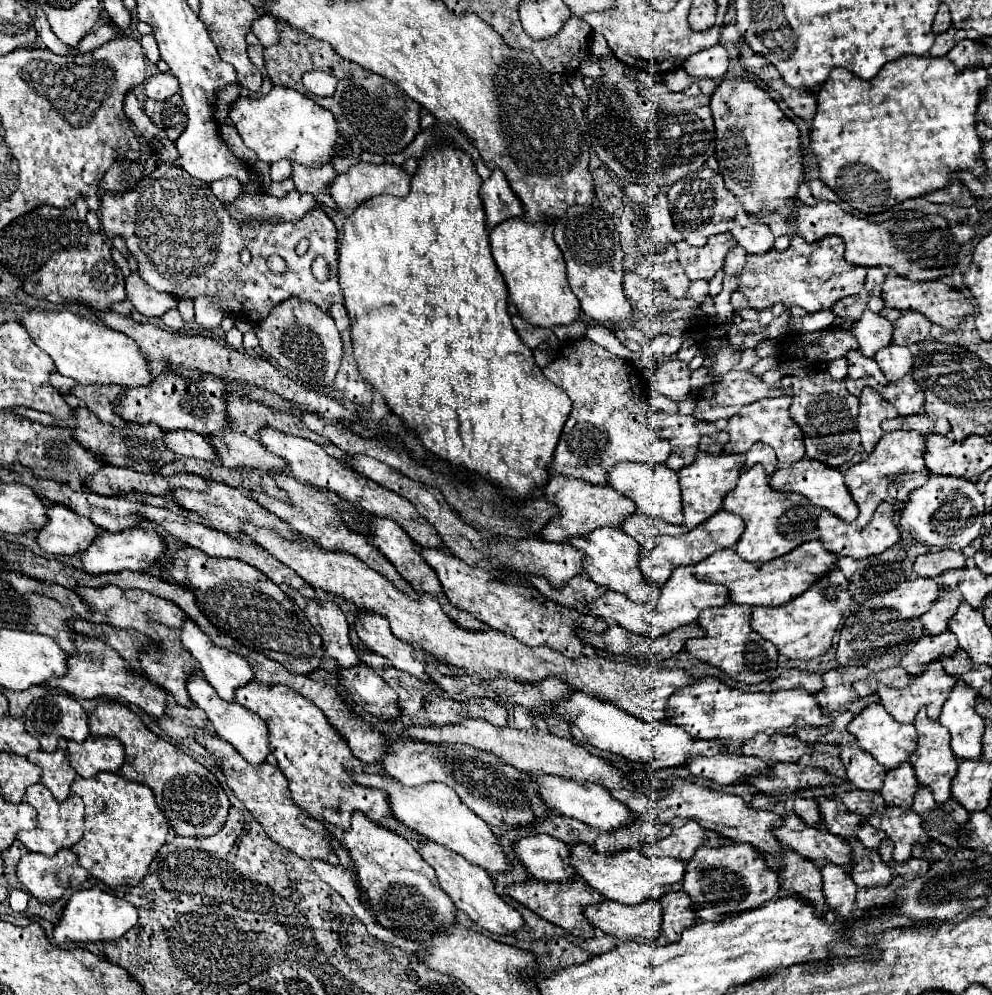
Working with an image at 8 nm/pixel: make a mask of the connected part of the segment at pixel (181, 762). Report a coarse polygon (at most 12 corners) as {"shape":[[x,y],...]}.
{"shape":[[97,705],[91,735],[123,743],[119,775],[151,787],[177,835],[225,825],[217,777],[127,705]]}

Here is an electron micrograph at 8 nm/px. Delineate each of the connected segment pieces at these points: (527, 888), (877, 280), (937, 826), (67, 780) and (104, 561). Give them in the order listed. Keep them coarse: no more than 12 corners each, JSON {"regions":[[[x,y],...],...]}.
{"regions":[[[581,877],[527,881],[507,895],[575,937],[591,939],[583,909],[605,897]],[[869,267],[865,289],[873,291],[889,275],[889,267]],[[919,787],[913,811],[933,841],[951,849],[969,819],[961,803],[937,805]],[[63,749],[33,751],[41,783],[59,803],[71,795],[77,773]],[[149,527],[103,531],[81,553],[93,575],[145,573],[165,557]]]}

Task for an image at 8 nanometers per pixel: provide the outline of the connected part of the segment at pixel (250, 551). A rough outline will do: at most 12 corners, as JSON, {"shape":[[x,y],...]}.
{"shape":[[143,505],[149,521],[209,557],[249,563],[275,585],[319,599],[263,547]]}

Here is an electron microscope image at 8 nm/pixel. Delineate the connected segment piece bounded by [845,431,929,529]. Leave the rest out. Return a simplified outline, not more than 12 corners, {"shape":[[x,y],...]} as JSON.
{"shape":[[885,433],[845,471],[861,529],[879,503],[907,503],[929,471],[925,437]]}

